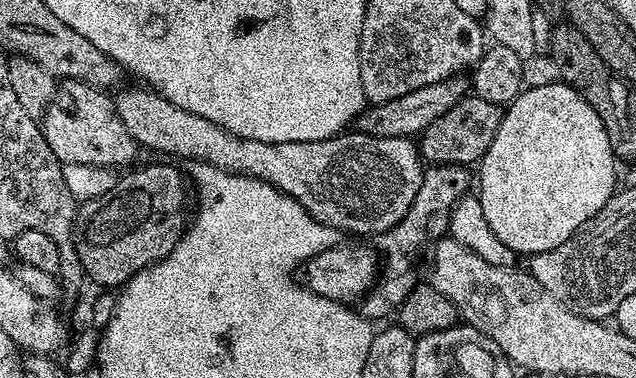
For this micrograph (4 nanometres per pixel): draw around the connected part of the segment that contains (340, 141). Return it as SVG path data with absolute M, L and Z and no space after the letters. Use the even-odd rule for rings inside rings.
M136 86L118 90L115 102L119 121L123 121L127 133L131 133L142 148L162 151L165 157L178 155L181 159L215 165L220 171L235 175L255 177L299 201L315 221L335 227L338 232L379 237L411 209L411 201L415 201L415 193L419 193L423 160L412 138L342 133L332 139L290 143L240 139L217 123L167 101L158 91Z

